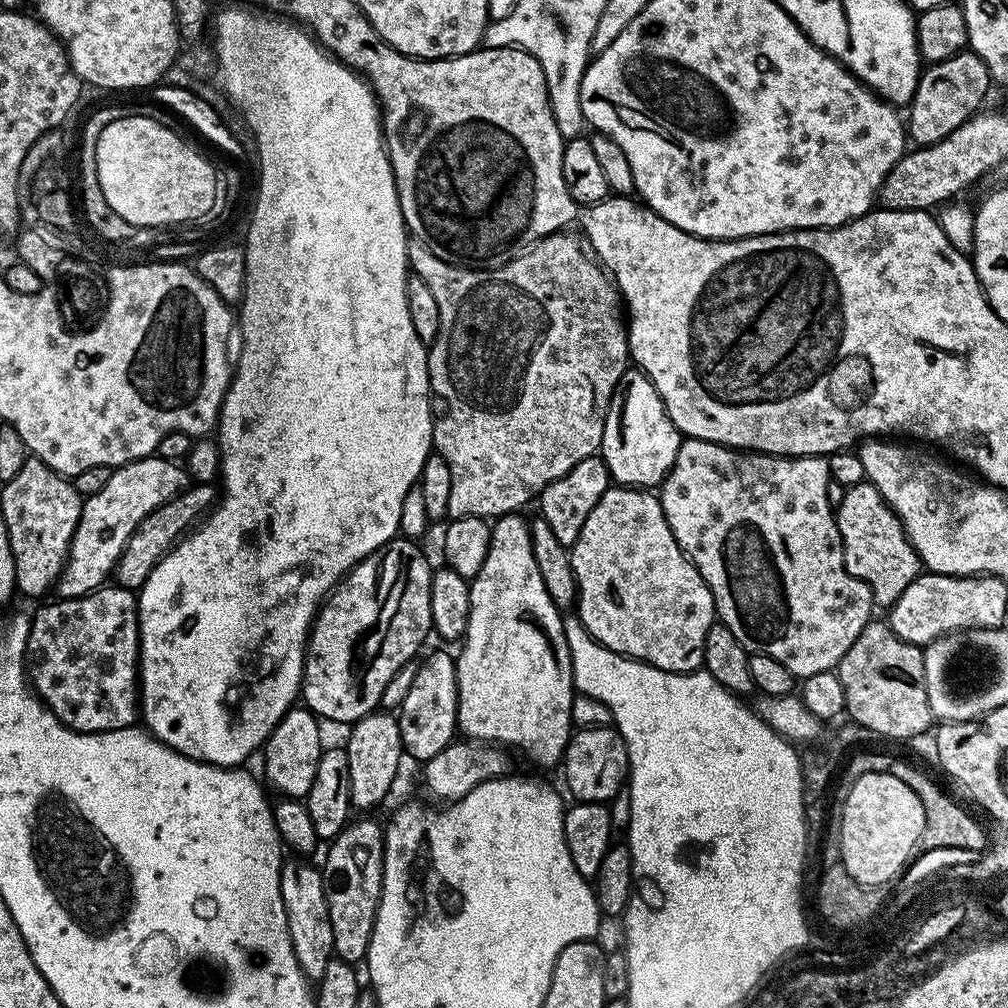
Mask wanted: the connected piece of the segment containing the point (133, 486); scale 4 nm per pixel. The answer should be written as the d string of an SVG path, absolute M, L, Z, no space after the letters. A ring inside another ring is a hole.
M144 456L121 464L113 471L110 482L98 494L87 497L80 515L74 538L68 547L68 558L58 581L59 595L64 598L87 596L113 575L118 558L134 530L158 506L171 500L178 492L189 487L190 477L177 461L164 460L161 456Z

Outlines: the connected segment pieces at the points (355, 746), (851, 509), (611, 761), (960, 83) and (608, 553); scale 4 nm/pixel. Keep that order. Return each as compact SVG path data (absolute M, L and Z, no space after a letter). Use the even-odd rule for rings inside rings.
M377 710L368 713L351 725L346 751L350 762L350 802L357 813L368 814L392 792L400 759L405 759L404 743L400 737L399 719L391 711Z
M865 482L847 489L835 514L846 570L870 586L873 605L893 605L906 586L922 572L920 556L912 549L896 511L884 501L876 487Z
M588 727L573 731L562 757L564 780L577 801L611 802L620 788L625 787L629 775L628 748L615 727Z
M971 50L954 54L954 58L946 58L937 64L928 64L920 73L920 81L907 109L908 116L906 112L906 132L911 143L927 146L958 130L958 126L981 111L983 104L980 103L988 92L988 84L990 77L986 62Z
M627 486L608 487L606 494L602 494L602 498L598 498L598 506L594 506L594 510L590 510L590 518L586 518L586 523L583 524L578 538L570 545L570 555L577 586L574 608L580 617L581 626L591 634L594 640L618 654L634 660L641 660L644 664L653 664L655 668L661 668L667 672L694 672L703 665L706 630L710 630L710 626L717 619L716 603L710 594L710 586L706 586L702 574L698 574L698 570L689 562L686 553L678 546L678 542L666 522L666 514L660 505L660 497L655 491Z

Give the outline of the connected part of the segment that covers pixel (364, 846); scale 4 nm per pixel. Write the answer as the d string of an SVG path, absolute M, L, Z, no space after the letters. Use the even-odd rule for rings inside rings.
M356 818L327 845L328 853L320 868L324 880L326 906L330 910L330 926L334 930L335 959L353 966L359 965L368 955L370 938L382 894L384 873L384 828L372 818Z

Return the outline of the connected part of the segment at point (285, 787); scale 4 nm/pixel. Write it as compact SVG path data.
M293 706L274 726L268 741L262 749L264 756L263 779L273 784L284 798L307 797L310 786L314 782L314 774L318 774L318 762L322 751L320 744L320 724L315 712L309 712L307 707Z

